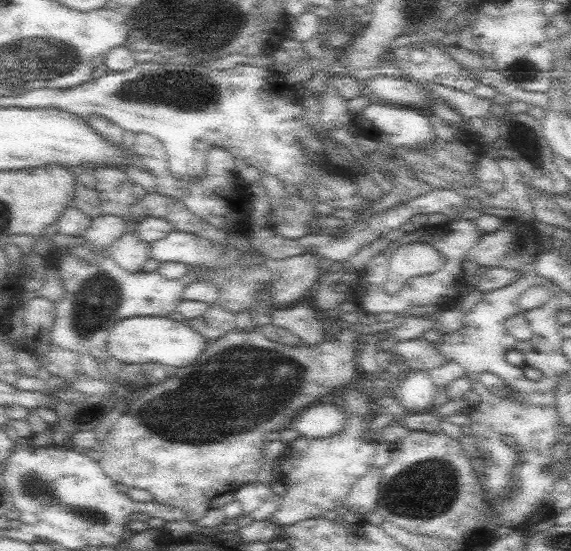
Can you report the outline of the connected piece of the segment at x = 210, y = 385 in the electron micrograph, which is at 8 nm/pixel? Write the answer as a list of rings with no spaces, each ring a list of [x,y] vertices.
[[[259,326],[241,331],[233,328],[223,337],[208,342],[207,349],[193,364],[177,368],[179,371],[167,381],[152,381],[144,392],[134,396],[133,403],[128,404],[100,442],[98,463],[123,489],[149,489],[155,502],[187,510],[187,519],[197,523],[205,517],[218,495],[258,481],[265,458],[261,450],[268,442],[269,431],[291,427],[297,413],[319,403],[323,395],[345,392],[355,371],[362,367],[357,356],[361,342],[366,340],[351,326],[334,331],[333,341],[326,339],[317,345],[290,346],[272,342]]]

